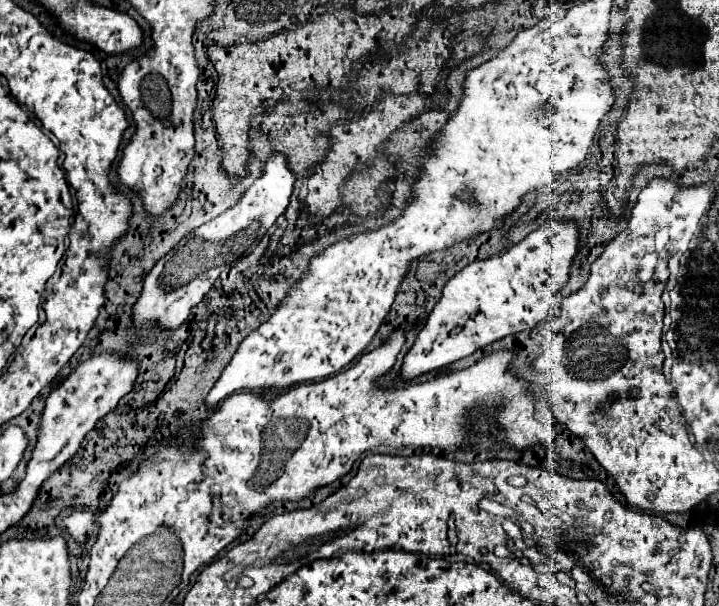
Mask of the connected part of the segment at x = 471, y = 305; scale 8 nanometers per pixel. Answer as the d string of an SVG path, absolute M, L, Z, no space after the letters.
M551 218L505 254L465 266L443 288L441 300L431 310L425 328L417 334L413 348L403 360L399 380L407 382L431 370L445 368L509 334L531 330L543 322L553 310L551 298L569 278L575 252L575 224L571 220Z

